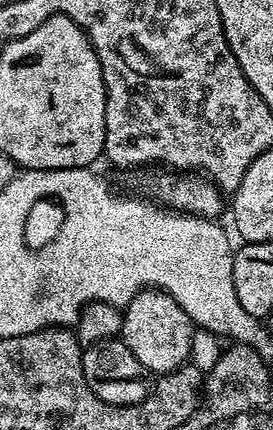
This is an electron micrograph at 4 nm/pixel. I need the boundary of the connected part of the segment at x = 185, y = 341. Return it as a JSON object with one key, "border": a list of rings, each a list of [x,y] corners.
{"border":[[[158,289],[142,291],[132,303],[127,304],[122,314],[122,341],[129,345],[129,349],[133,349],[133,357],[137,357],[141,365],[145,365],[148,373],[162,377],[176,371],[190,360],[191,342],[196,328],[185,309],[181,309],[181,305],[177,305],[171,295]]]}

